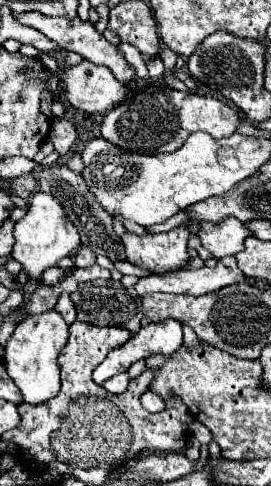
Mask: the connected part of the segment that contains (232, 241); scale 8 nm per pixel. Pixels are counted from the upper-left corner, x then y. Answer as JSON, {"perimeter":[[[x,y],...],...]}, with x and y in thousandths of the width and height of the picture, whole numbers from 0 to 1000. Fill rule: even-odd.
{"perimeter":[[[841,447],[812,459],[745,459],[731,471],[745,508],[768,512],[797,533],[886,521],[900,512],[900,492],[915,484],[923,479],[908,479],[893,455],[863,447]]]}

